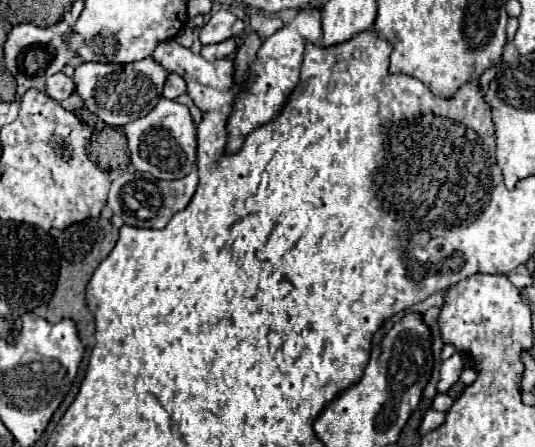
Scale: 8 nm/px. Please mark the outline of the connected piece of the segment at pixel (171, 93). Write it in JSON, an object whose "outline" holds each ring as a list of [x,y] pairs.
{"outline":[[[170,73],[168,75],[168,81],[166,81],[166,85],[164,85],[164,97],[166,99],[176,99],[176,97],[180,97],[182,93],[186,93],[186,83],[184,83],[184,79],[178,75],[178,73]]]}

